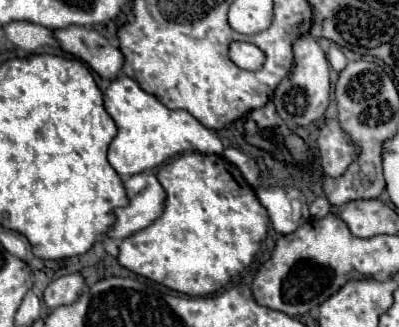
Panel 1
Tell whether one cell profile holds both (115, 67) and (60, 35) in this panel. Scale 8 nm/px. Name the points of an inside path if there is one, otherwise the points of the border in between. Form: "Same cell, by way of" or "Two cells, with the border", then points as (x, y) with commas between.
Same cell, by way of (91, 53)

